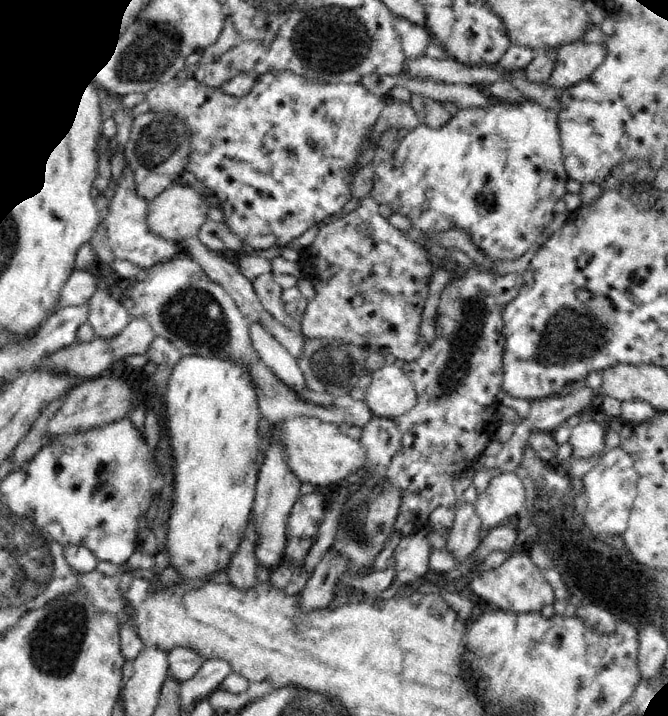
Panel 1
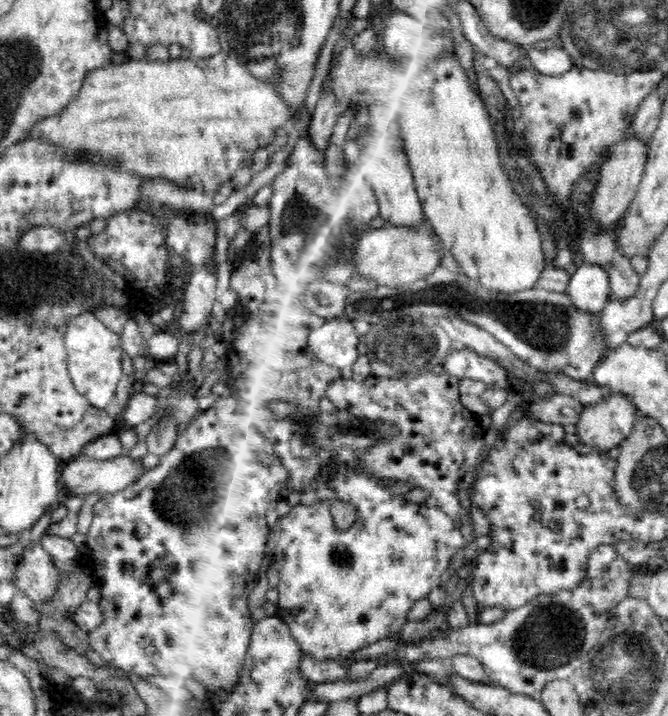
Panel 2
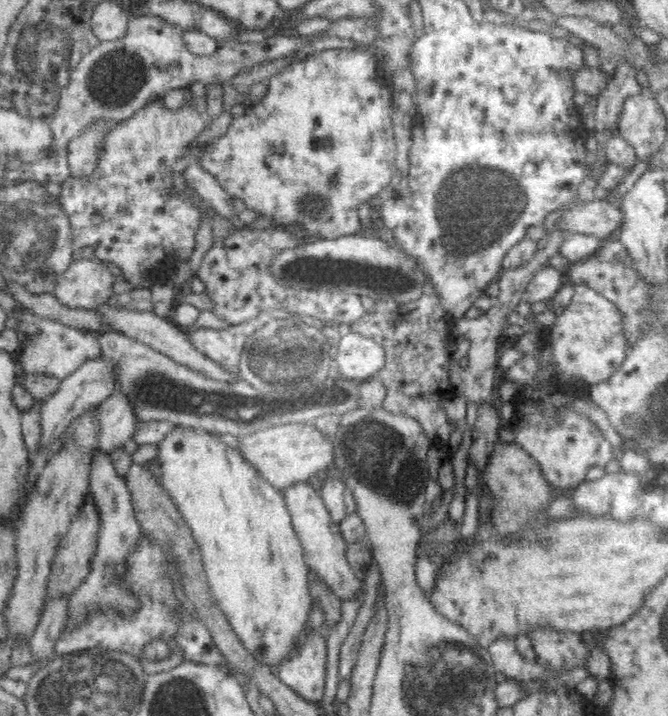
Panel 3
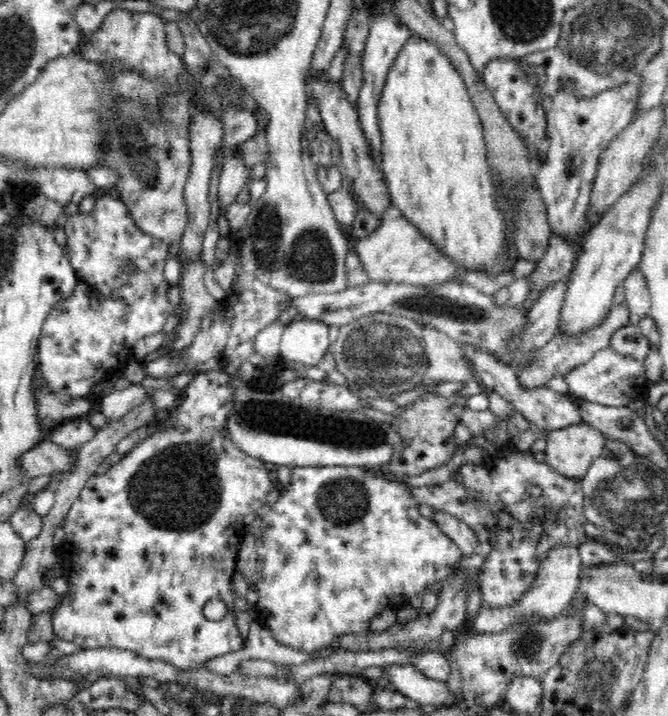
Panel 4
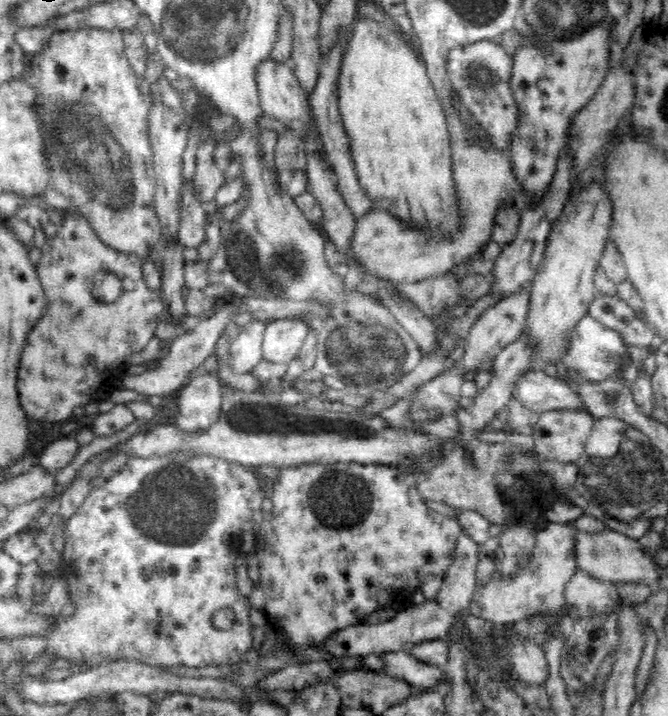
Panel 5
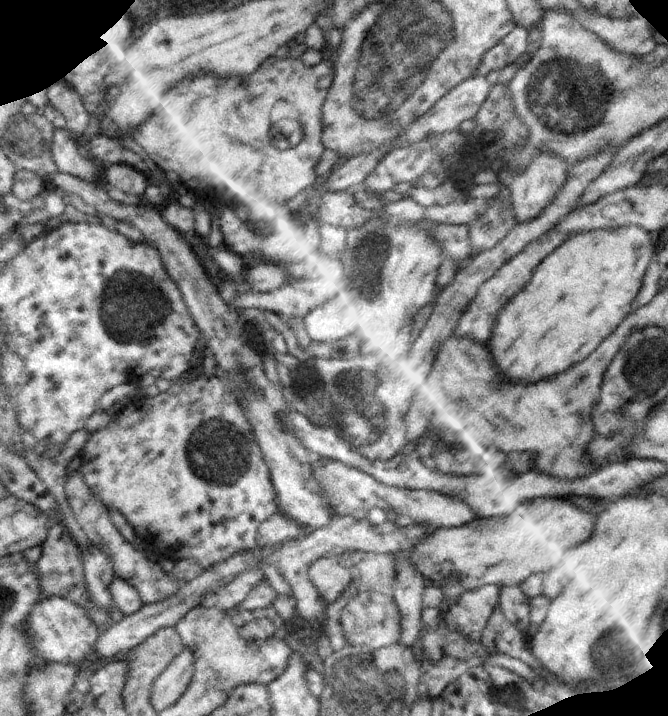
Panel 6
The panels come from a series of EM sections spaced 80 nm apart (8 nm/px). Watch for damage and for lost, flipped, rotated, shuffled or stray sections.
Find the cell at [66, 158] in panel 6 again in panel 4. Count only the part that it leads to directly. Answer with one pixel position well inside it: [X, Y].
[48, 458]

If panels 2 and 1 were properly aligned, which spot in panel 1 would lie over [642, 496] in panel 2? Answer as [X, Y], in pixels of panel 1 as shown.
[186, 126]

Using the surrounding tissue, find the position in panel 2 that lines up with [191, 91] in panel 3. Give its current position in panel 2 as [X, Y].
[478, 616]

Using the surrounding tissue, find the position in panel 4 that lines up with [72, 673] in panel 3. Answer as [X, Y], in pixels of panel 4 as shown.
[624, 57]

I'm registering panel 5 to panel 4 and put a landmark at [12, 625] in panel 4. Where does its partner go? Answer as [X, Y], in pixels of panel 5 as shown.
[23, 654]

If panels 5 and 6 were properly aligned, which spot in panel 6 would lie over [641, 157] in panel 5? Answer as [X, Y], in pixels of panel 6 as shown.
[649, 547]

